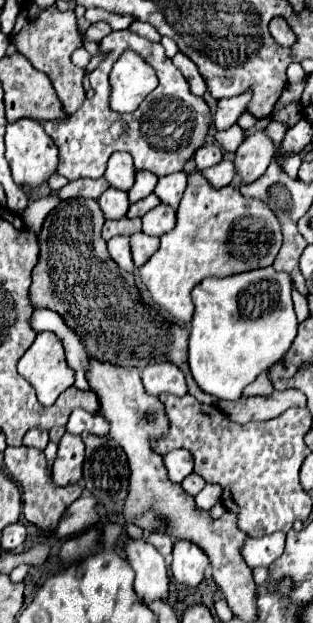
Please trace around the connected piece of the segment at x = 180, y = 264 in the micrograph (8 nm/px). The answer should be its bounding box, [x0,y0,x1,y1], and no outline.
[136,172,282,326]

